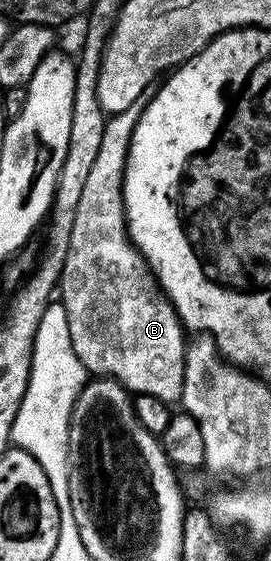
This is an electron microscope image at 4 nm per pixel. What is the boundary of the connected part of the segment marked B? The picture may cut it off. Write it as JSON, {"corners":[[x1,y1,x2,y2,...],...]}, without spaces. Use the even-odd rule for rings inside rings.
{"corners":[[107,161,93,165,93,171,89,171,85,178,85,188,81,190,81,199,77,203,77,216,73,219,73,231,69,235,69,251,65,255,57,297,69,319,73,351,88,374,119,381,132,394,155,396,163,402,175,403,180,400,185,379,188,347,188,342,183,339,185,326,163,292,158,277,151,272,150,265,127,236,122,179,123,170,119,165,111,165,111,169,107,169]]}

